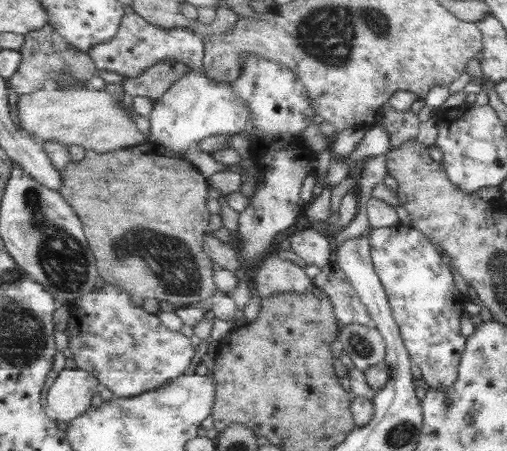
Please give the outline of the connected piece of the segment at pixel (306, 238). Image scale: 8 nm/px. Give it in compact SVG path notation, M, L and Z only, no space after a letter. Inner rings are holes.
M303 229L287 238L291 251L298 255L306 265L325 266L329 262L329 245L327 240L313 229Z

